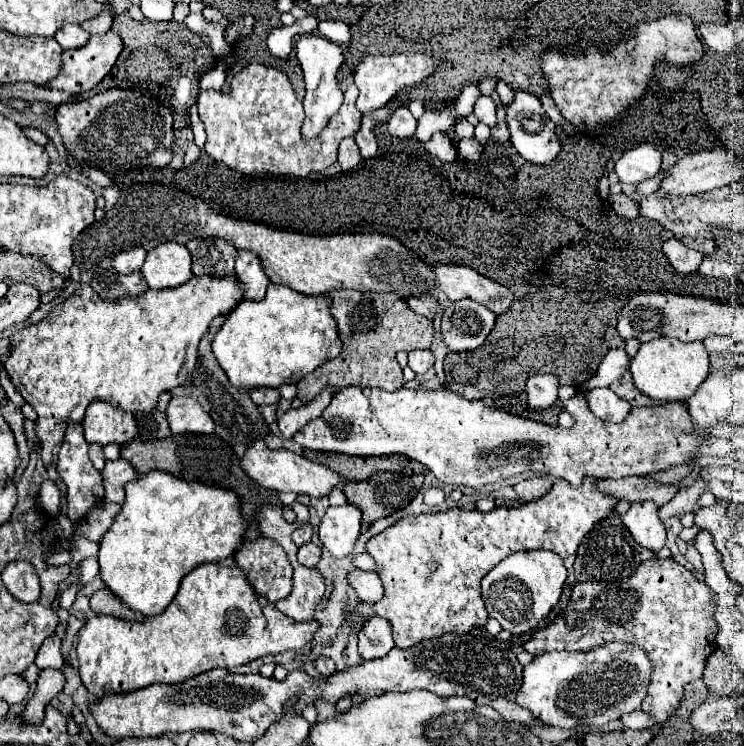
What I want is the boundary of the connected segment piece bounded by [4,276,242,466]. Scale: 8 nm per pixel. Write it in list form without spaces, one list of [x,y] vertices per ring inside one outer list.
[[[192,276],[186,284],[178,286],[178,288],[170,288],[170,290],[146,290],[144,296],[136,296],[136,298],[124,298],[120,302],[104,302],[100,300],[100,296],[90,288],[90,286],[80,286],[68,300],[60,302],[58,306],[54,306],[50,310],[50,314],[46,318],[42,318],[38,324],[30,324],[22,330],[18,330],[12,338],[10,338],[10,356],[4,362],[4,368],[8,372],[8,376],[12,378],[14,386],[20,390],[22,398],[36,410],[38,420],[36,420],[36,436],[42,444],[42,460],[48,466],[52,462],[52,450],[54,446],[58,446],[62,442],[64,430],[68,424],[72,422],[82,422],[84,420],[84,412],[88,408],[90,402],[94,400],[104,400],[110,402],[114,408],[120,408],[124,412],[154,412],[158,408],[158,398],[162,392],[170,392],[174,386],[186,386],[190,382],[190,374],[194,370],[196,358],[198,358],[198,342],[204,336],[204,332],[208,330],[208,324],[212,322],[212,318],[216,318],[218,314],[228,314],[238,302],[242,300],[242,288],[240,288],[240,280],[220,280],[220,278],[208,278],[208,276]]]

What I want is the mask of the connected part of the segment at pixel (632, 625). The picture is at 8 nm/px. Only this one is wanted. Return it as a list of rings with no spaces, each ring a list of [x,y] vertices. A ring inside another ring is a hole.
[[[650,558],[640,564],[630,580],[620,580],[620,584],[574,584],[570,602],[564,612],[556,618],[554,624],[534,632],[534,636],[524,644],[524,650],[528,650],[532,656],[538,656],[550,650],[588,650],[602,642],[628,642],[644,648],[652,658],[654,672],[642,710],[650,712],[656,722],[662,724],[678,708],[684,686],[692,680],[702,678],[706,658],[712,650],[716,650],[718,624],[714,620],[714,610],[716,602],[712,590],[704,582],[698,582],[690,570],[672,558]]]

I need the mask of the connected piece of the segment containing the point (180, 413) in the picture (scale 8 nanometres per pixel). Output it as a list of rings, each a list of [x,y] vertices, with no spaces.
[[[174,396],[166,410],[170,430],[176,434],[192,432],[192,434],[212,434],[214,432],[214,420],[208,412],[198,404],[198,400],[190,396]]]

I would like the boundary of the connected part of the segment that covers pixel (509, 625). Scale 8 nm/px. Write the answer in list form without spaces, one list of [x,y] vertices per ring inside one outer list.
[[[548,550],[516,552],[516,554],[510,554],[508,558],[504,558],[500,564],[496,564],[486,574],[486,578],[482,580],[482,600],[486,604],[488,614],[492,618],[496,618],[504,630],[508,630],[510,634],[524,634],[524,632],[530,632],[532,628],[536,628],[538,620],[542,620],[558,604],[558,598],[564,588],[564,580],[566,580],[566,566],[558,554],[552,554]]]

